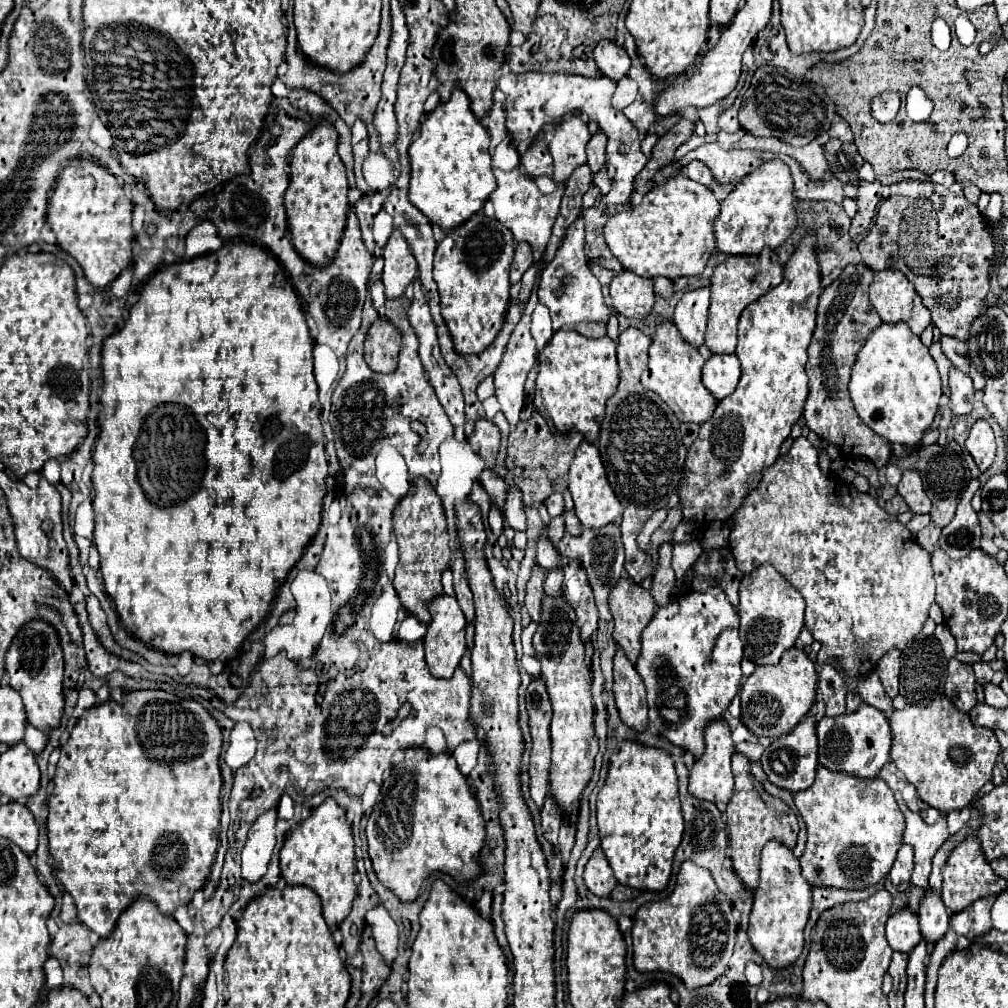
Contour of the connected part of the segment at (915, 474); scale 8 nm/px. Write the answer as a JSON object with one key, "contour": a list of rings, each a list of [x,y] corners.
{"contour":[[[903,471],[903,479],[897,485],[897,491],[909,503],[913,513],[929,513],[931,511],[931,501],[925,493],[919,471]]]}

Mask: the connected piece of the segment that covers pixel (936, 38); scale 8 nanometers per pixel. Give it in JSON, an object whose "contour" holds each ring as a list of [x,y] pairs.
{"contour":[[[937,17],[933,21],[933,33],[931,33],[931,39],[933,39],[933,45],[937,45],[939,51],[945,51],[951,43],[951,31],[949,31],[949,25]]]}

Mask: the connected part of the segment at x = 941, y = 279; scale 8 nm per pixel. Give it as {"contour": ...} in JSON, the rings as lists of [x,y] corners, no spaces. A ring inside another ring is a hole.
{"contour":[[[901,179],[889,185],[889,193],[873,227],[857,245],[863,263],[873,271],[897,269],[909,277],[939,331],[965,341],[969,321],[985,307],[989,271],[997,257],[987,219],[975,203],[965,199],[961,183],[945,187],[933,181]]]}

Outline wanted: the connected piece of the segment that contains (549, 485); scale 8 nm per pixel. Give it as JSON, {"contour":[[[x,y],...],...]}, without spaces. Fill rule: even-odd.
{"contour":[[[533,411],[529,421],[519,421],[513,427],[511,437],[521,447],[509,447],[507,445],[505,467],[515,477],[515,483],[523,493],[523,503],[537,507],[551,493],[563,493],[567,489],[567,471],[569,471],[569,465],[573,461],[573,453],[575,453],[577,445],[583,441],[583,435],[581,433],[553,435],[549,431],[547,421],[543,419],[543,415]]]}

